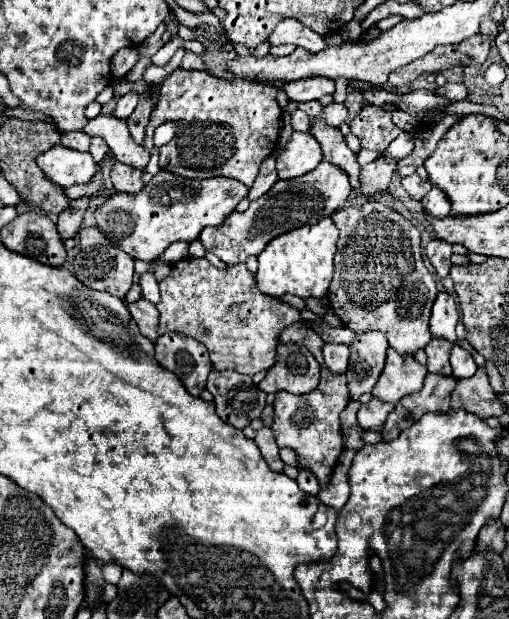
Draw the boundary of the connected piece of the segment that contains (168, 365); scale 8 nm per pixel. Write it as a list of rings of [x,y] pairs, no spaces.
[[[174,332],[164,334],[156,340],[156,360],[164,370],[176,374],[192,396],[200,396],[206,388],[212,364],[206,348],[202,348],[196,340]]]

